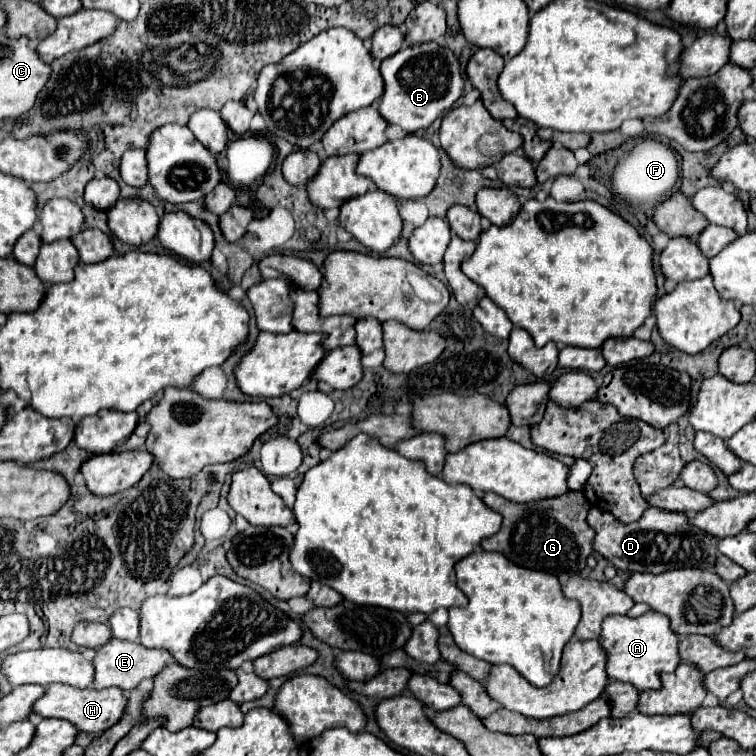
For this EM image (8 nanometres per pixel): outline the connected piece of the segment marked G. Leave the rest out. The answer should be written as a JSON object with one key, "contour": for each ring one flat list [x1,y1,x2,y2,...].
{"contour":[[487,492,483,496,483,502,487,508,503,516,499,532,481,542,483,550,501,552,517,566,541,570,553,576,559,576,561,572,577,574,585,568,585,560,593,552,591,542,595,532,589,528,585,520,589,504,583,498,583,492,569,492,557,498,537,500,531,504,511,504,509,500,503,500,501,496]]}

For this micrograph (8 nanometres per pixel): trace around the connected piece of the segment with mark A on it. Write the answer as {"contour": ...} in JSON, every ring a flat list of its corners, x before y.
{"contour":[[647,612,639,618,607,616,603,620,601,644,607,654,607,676,611,680,629,682,639,692,661,688,661,674,673,672,679,666,679,638,669,628,669,618,657,612]]}

